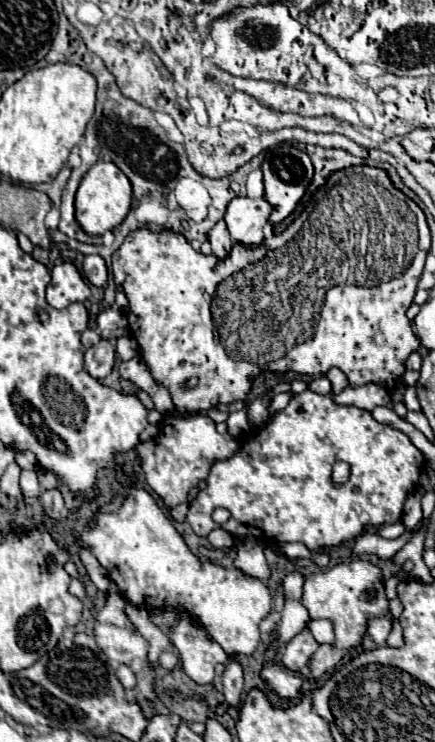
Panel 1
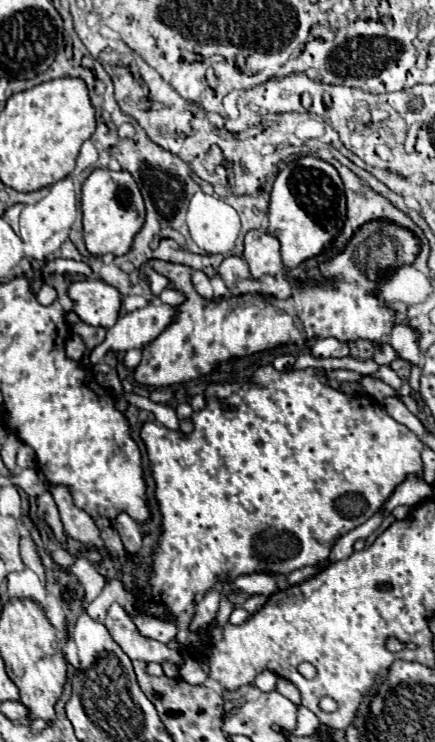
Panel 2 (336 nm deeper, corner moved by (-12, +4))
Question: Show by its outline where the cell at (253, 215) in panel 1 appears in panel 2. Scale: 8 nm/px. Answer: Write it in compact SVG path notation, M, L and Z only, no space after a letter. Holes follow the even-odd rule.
M258 230L246 234L244 260L250 266L252 278L276 276L284 268L280 260L280 242L274 236L268 236L266 232Z

